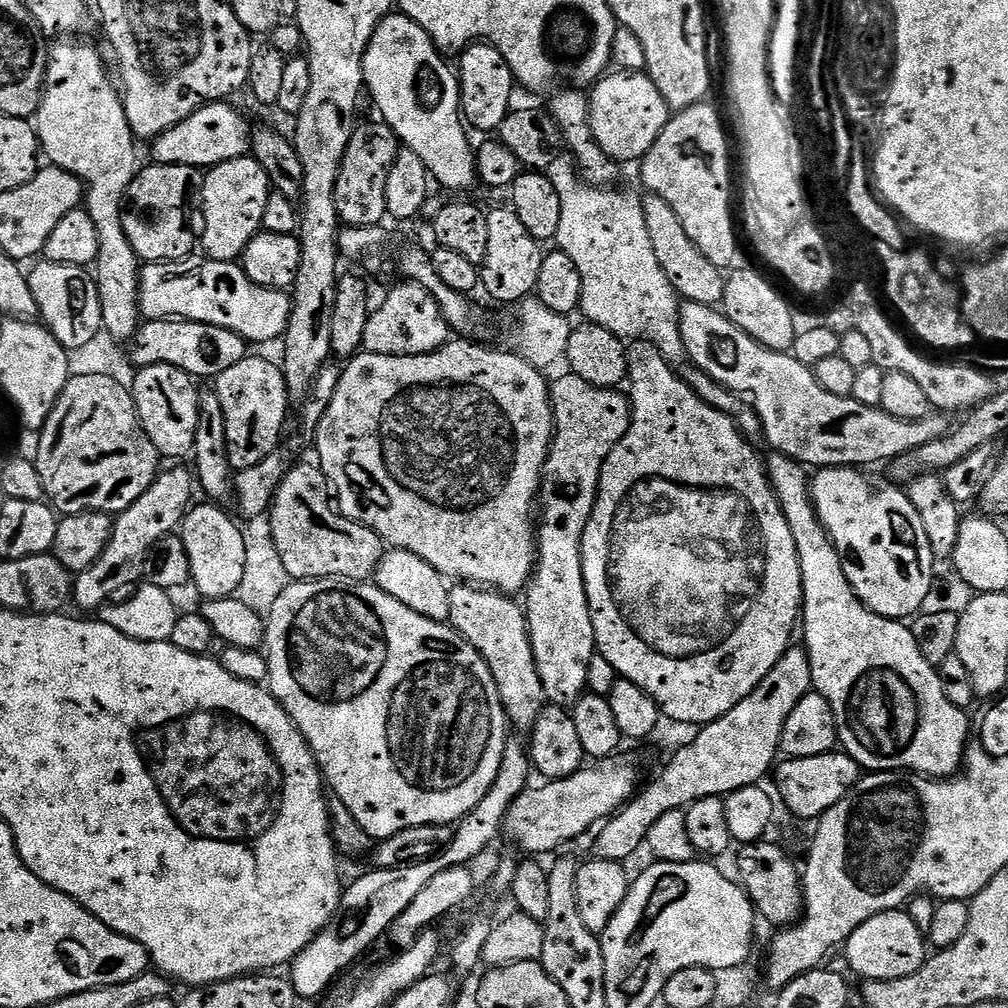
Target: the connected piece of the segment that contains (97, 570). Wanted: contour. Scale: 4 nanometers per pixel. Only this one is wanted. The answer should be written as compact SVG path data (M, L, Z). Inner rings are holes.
M184 468L161 471L154 483L144 491L142 498L135 500L126 511L115 517L106 550L102 550L87 572L75 577L74 604L76 600L78 607L92 614L105 607L115 597L112 596L115 592L128 587L131 589L141 579L150 550L162 537L173 535L184 523L185 515L193 503L192 488L194 492L194 476L189 469L188 472Z

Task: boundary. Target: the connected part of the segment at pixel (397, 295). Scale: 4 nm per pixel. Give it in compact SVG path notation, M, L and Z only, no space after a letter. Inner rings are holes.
M412 281L400 283L404 284L392 289L380 308L369 315L366 331L363 334L363 351L387 356L425 356L427 353L436 352L450 338L450 329L442 318L440 304L421 284L415 284Z

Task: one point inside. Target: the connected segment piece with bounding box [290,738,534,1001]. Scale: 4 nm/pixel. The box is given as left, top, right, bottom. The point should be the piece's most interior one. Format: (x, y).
(368, 908)

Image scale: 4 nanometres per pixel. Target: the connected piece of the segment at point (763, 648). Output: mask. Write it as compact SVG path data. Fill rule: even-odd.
M649 340L631 341L626 348L626 362L628 363L627 383L632 384L632 392L630 391L632 423L628 426L628 433L616 443L614 450L610 450L610 454L604 459L594 510L590 514L590 522L586 522L586 530L582 530L580 553L582 554L582 582L586 582L586 606L590 606L590 622L594 622L596 651L602 658L606 658L606 662L610 662L610 666L614 666L617 677L634 682L634 686L646 690L646 694L654 698L654 702L667 719L669 716L680 724L703 726L722 718L722 714L734 710L734 706L738 706L738 702L742 702L742 698L751 694L760 685L762 678L766 678L766 674L774 670L782 654L786 654L786 650L793 647L792 631L795 628L797 631L804 610L802 562L798 562L798 546L794 543L794 534L786 522L786 514L782 514L782 506L774 494L772 484L768 481L765 461L762 456L760 460L759 454L748 445L751 443L737 428L736 421L724 412L719 412L716 408L702 402L702 398L698 398L695 390L689 387L687 379L681 373L679 376L672 369L675 367ZM655 476L660 480L652 480ZM704 488L725 488L728 492L707 492ZM732 492L737 492L741 497L735 496ZM747 503L756 515L756 524L760 527L761 538L764 539L764 552L760 549L760 536L752 525L752 512L748 509ZM672 656L692 657L689 660L675 660Z

